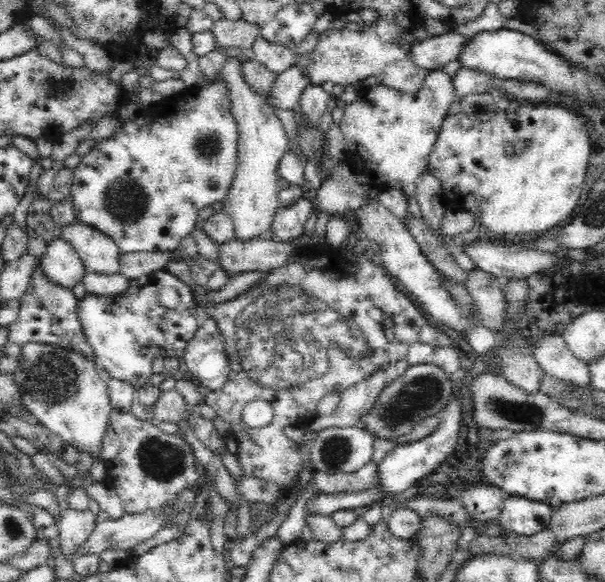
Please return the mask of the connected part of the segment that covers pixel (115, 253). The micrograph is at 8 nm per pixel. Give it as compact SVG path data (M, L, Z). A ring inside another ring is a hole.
M76 221L57 235L64 236L73 244L81 256L86 272L100 275L120 274L121 251L111 237Z

